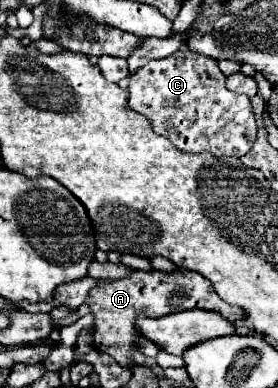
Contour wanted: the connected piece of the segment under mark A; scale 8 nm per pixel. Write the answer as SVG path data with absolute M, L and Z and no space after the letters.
M152 269L152 271L132 271L130 277L122 277L122 279L100 279L100 283L94 289L90 289L86 303L96 323L94 347L114 357L116 363L122 367L128 367L132 353L136 353L134 339L138 339L140 333L136 331L134 323L138 315L164 317L168 313L196 309L196 305L210 305L210 311L218 311L226 319L240 317L246 313L242 307L228 305L226 301L222 301L214 293L210 281L194 271L168 275L168 273Z

